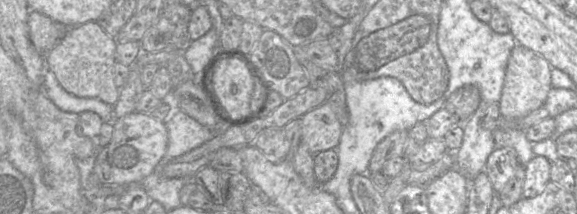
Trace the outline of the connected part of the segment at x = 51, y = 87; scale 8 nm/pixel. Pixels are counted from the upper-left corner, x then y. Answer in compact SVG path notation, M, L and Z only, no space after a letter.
M49 69L44 73L43 90L47 97L64 112L80 114L84 111L92 111L97 113L103 122L115 121L114 106L100 99L77 97L67 92Z

